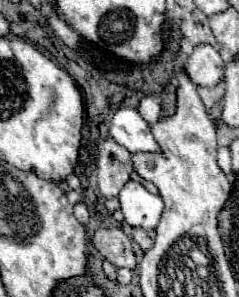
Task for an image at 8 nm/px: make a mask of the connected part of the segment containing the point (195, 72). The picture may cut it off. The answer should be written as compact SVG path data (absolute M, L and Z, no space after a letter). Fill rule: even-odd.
M197 45L185 61L185 71L195 85L215 87L223 79L223 59L211 45Z

